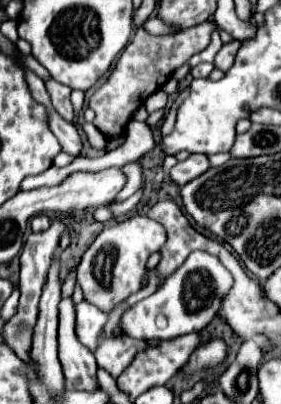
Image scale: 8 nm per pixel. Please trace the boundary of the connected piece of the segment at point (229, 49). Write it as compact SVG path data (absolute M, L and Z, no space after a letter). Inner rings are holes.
M231 40L229 44L223 44L223 48L215 56L215 68L221 68L223 72L227 72L233 66L235 54L237 54L239 48L241 48L241 42L239 40Z

